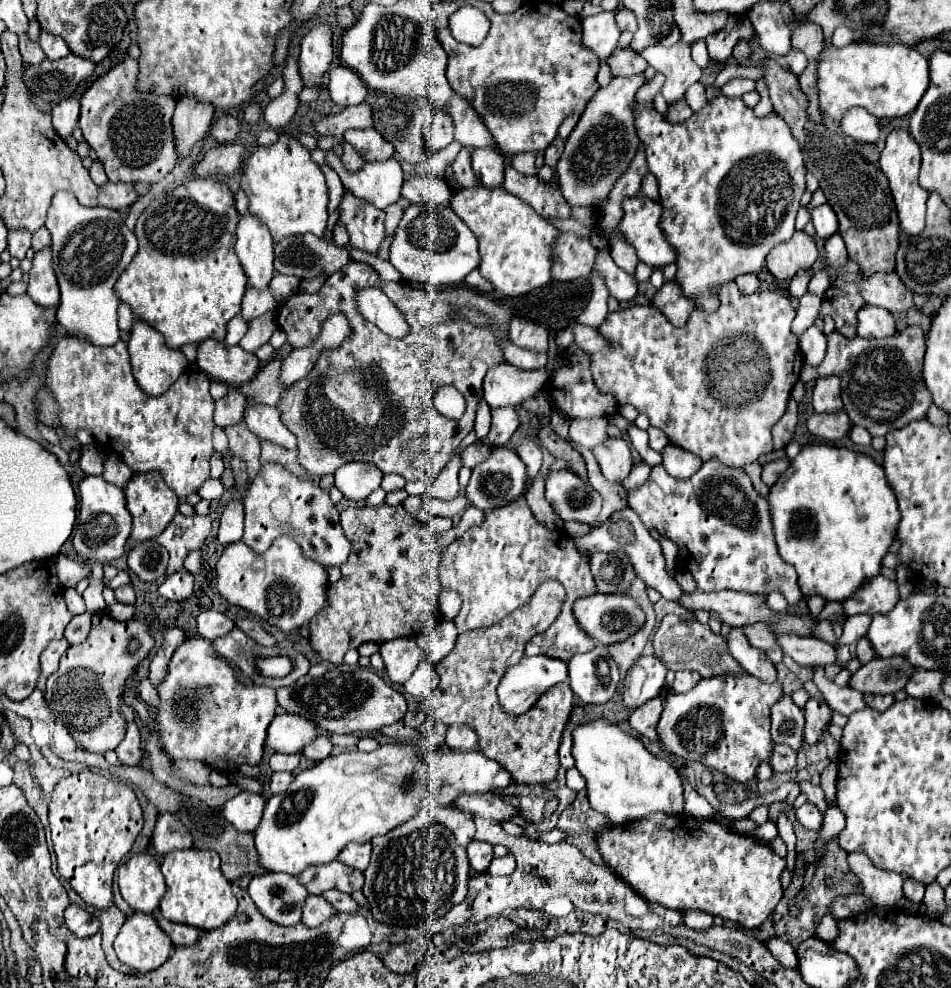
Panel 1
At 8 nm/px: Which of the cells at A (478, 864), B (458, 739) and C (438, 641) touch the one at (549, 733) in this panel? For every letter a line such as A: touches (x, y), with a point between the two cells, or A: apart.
A: apart
B: touches (472, 727)
C: touches (451, 651)

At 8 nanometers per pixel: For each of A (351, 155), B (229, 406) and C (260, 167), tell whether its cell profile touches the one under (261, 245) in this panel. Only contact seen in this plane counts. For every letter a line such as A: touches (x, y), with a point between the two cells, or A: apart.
A: apart
B: apart
C: touches (265, 224)

